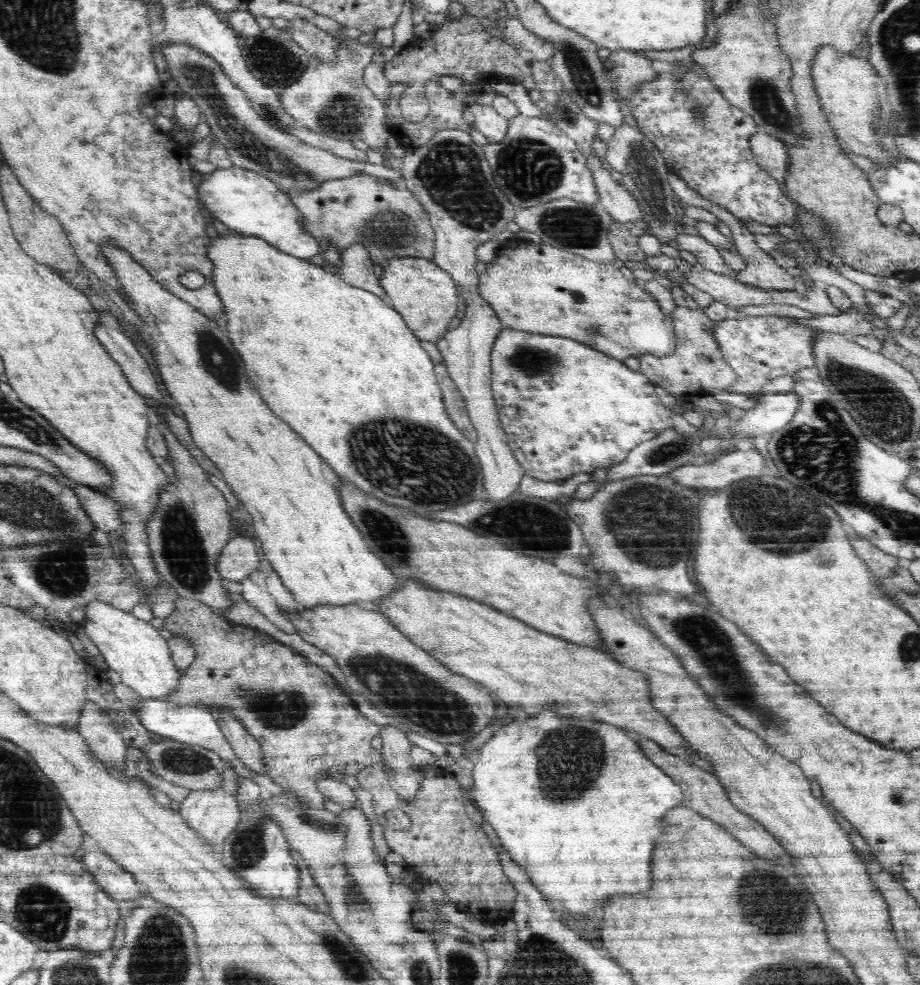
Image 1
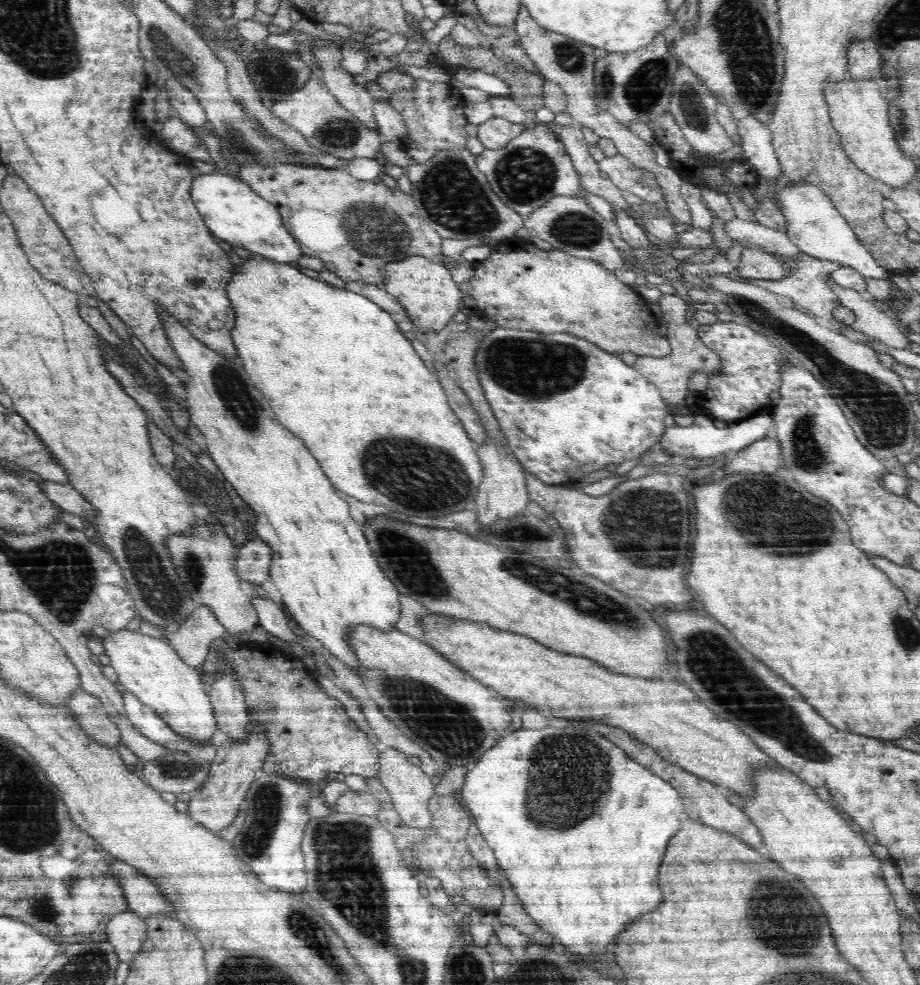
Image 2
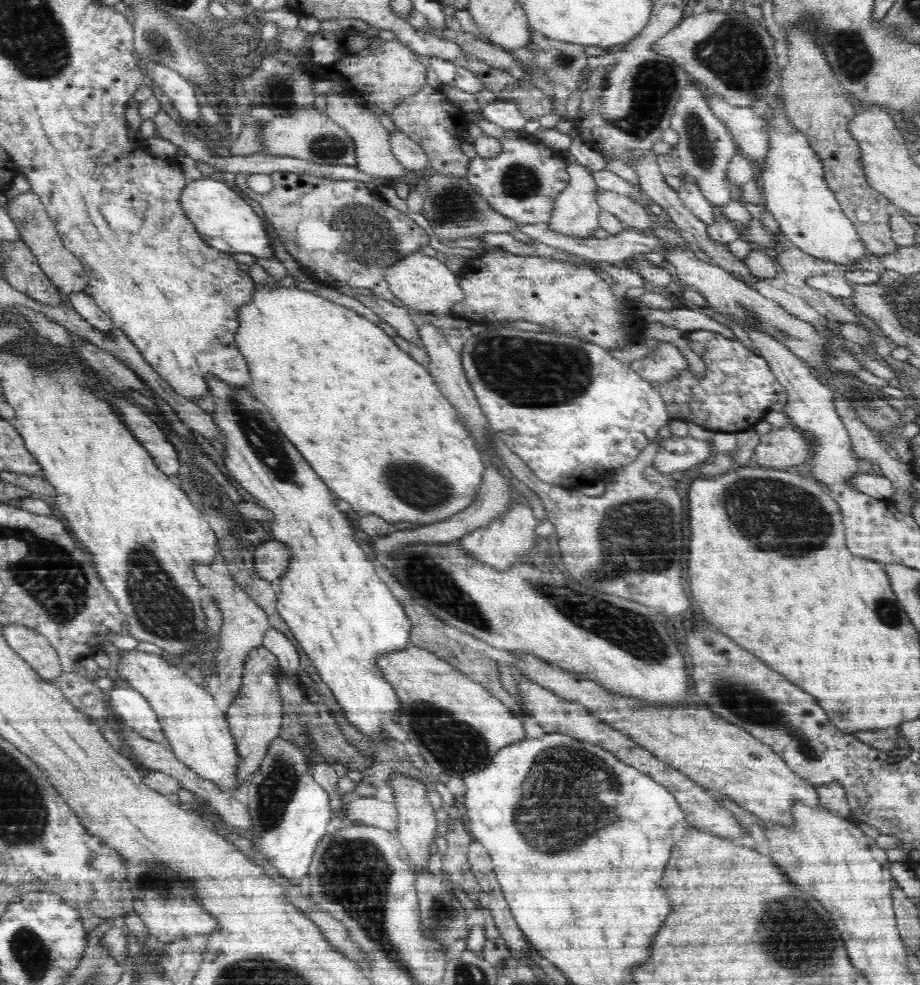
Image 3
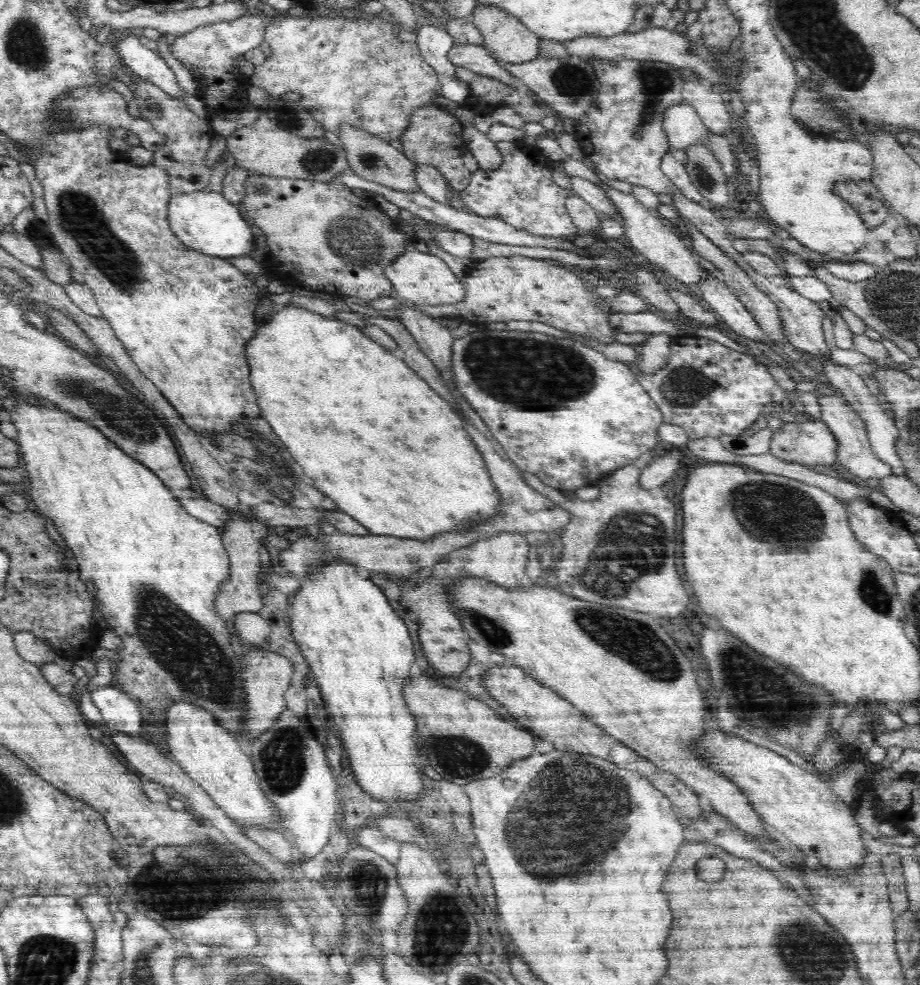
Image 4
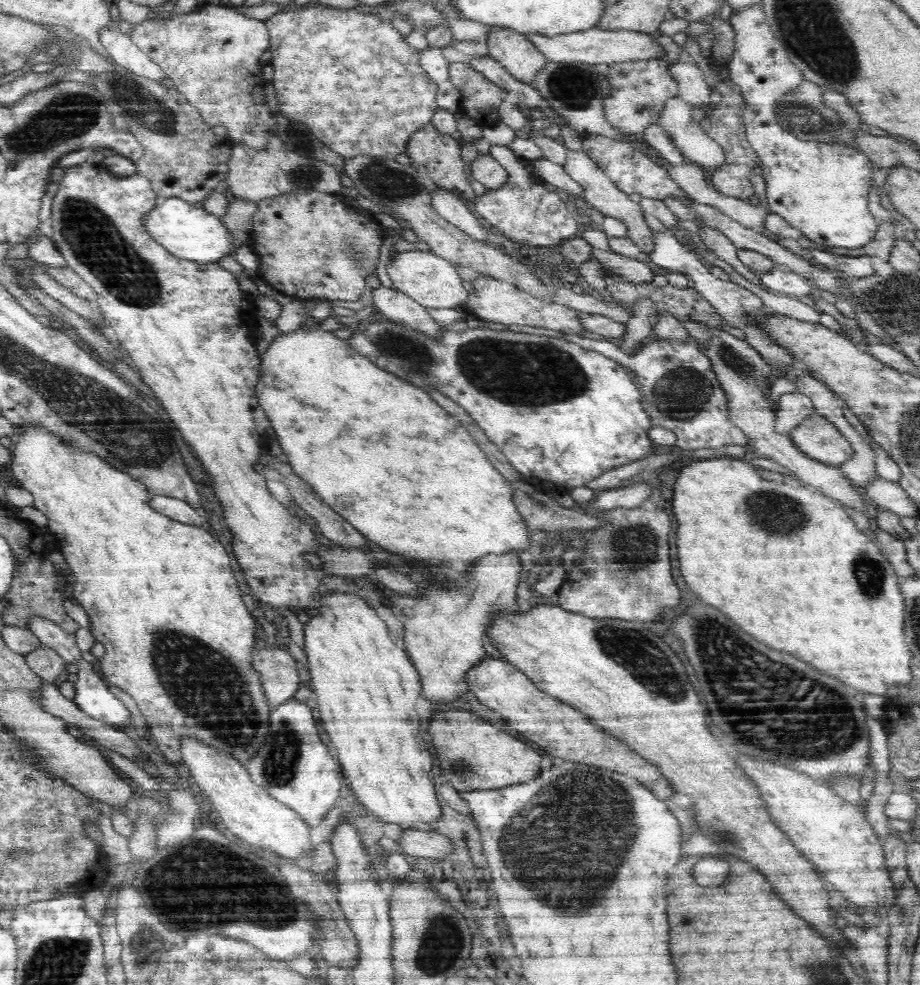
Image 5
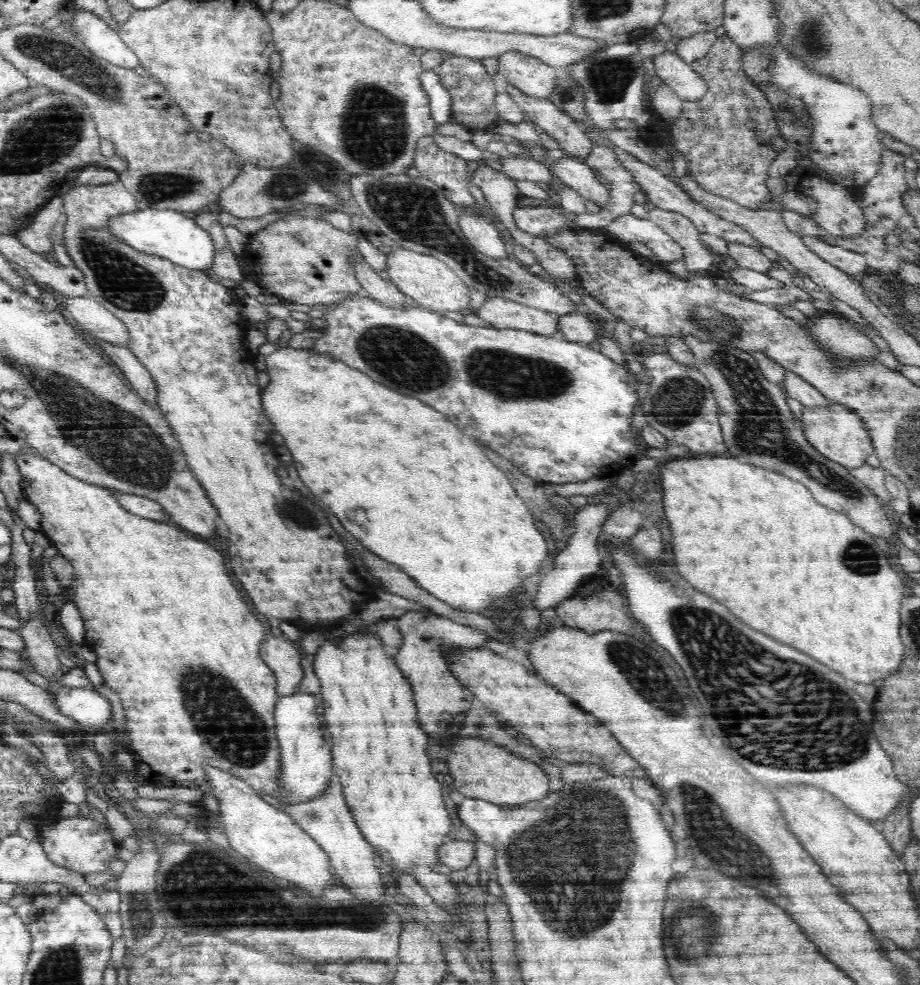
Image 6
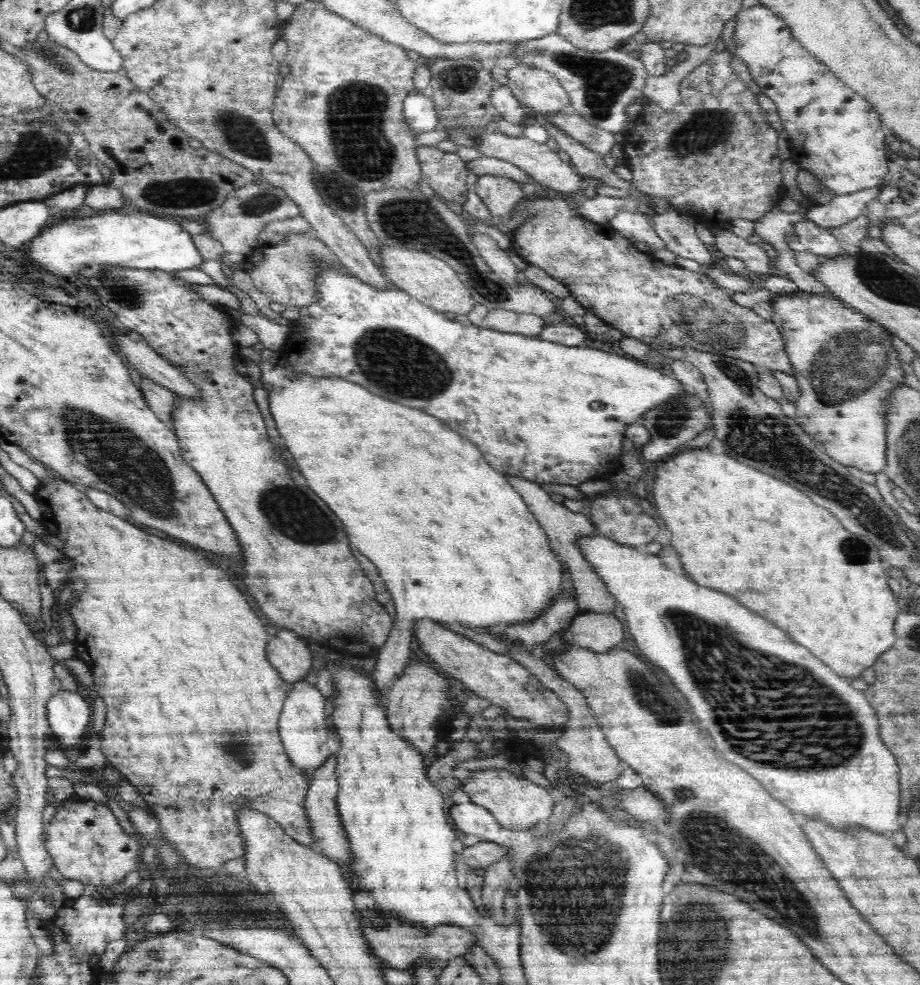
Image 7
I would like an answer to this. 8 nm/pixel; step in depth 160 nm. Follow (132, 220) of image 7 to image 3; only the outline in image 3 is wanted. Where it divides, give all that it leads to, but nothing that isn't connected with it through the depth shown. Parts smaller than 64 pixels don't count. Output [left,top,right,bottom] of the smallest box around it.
[180,177,272,258]

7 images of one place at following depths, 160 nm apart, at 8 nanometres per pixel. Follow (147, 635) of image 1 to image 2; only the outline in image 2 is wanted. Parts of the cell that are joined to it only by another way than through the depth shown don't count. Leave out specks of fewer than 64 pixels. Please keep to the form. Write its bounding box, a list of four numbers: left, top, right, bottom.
[102,630,218,742]

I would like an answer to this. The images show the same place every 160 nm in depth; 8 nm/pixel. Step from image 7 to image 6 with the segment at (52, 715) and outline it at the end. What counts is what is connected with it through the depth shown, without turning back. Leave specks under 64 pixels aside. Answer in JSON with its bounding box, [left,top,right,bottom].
[54,685,112,731]

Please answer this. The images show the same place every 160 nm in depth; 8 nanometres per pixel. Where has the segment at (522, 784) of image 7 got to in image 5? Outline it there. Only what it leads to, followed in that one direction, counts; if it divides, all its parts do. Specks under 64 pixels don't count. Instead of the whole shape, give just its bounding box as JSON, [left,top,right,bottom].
[430,711,541,790]

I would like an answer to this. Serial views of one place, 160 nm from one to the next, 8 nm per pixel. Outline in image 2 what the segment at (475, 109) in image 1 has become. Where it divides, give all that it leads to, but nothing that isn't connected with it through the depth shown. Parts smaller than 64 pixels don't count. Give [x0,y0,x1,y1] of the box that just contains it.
[477,117,524,150]

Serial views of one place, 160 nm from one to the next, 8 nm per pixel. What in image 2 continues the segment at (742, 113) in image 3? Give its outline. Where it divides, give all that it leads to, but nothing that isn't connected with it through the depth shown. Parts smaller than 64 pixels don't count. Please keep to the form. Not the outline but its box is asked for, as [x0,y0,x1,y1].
[737,114,782,181]

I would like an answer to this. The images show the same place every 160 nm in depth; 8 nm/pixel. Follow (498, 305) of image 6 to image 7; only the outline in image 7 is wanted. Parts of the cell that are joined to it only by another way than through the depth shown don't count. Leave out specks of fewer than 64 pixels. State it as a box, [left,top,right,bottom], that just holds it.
[481,310,544,337]

